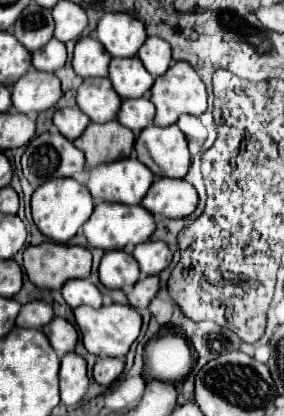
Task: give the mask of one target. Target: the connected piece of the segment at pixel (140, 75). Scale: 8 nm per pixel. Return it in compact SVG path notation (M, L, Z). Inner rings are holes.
M138 57L112 59L110 81L122 99L140 99L154 85L154 77L144 69Z

